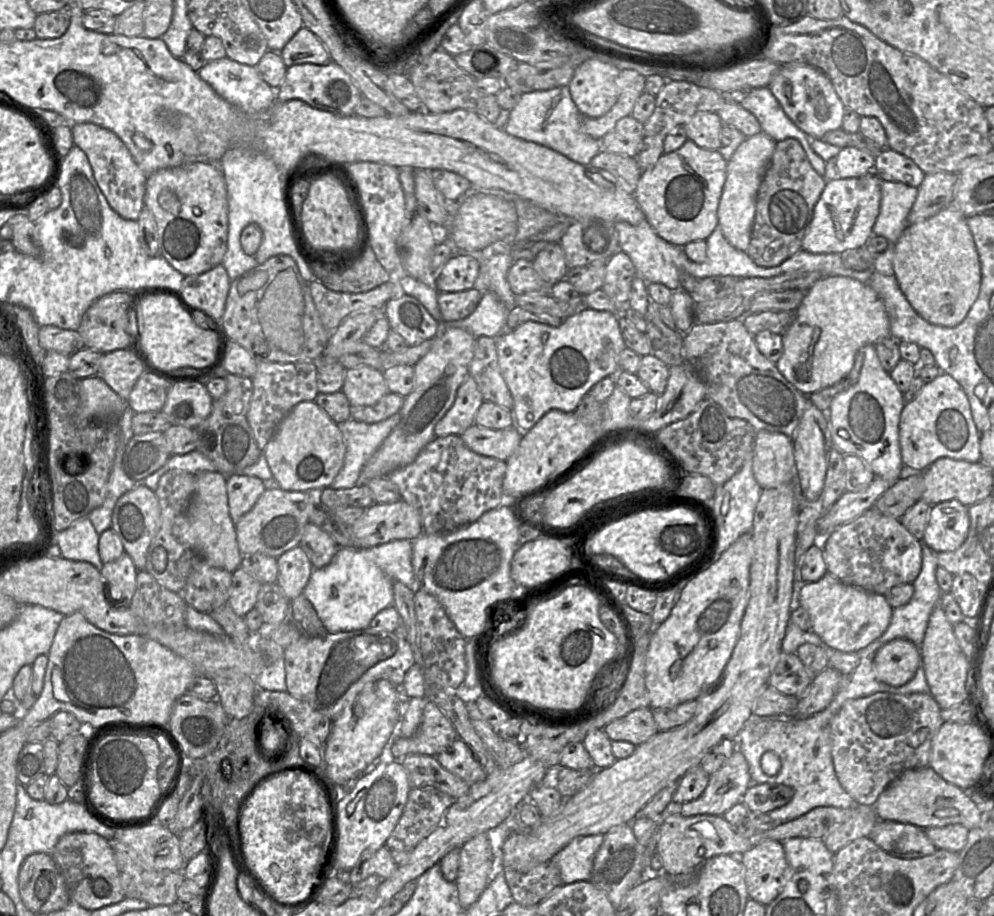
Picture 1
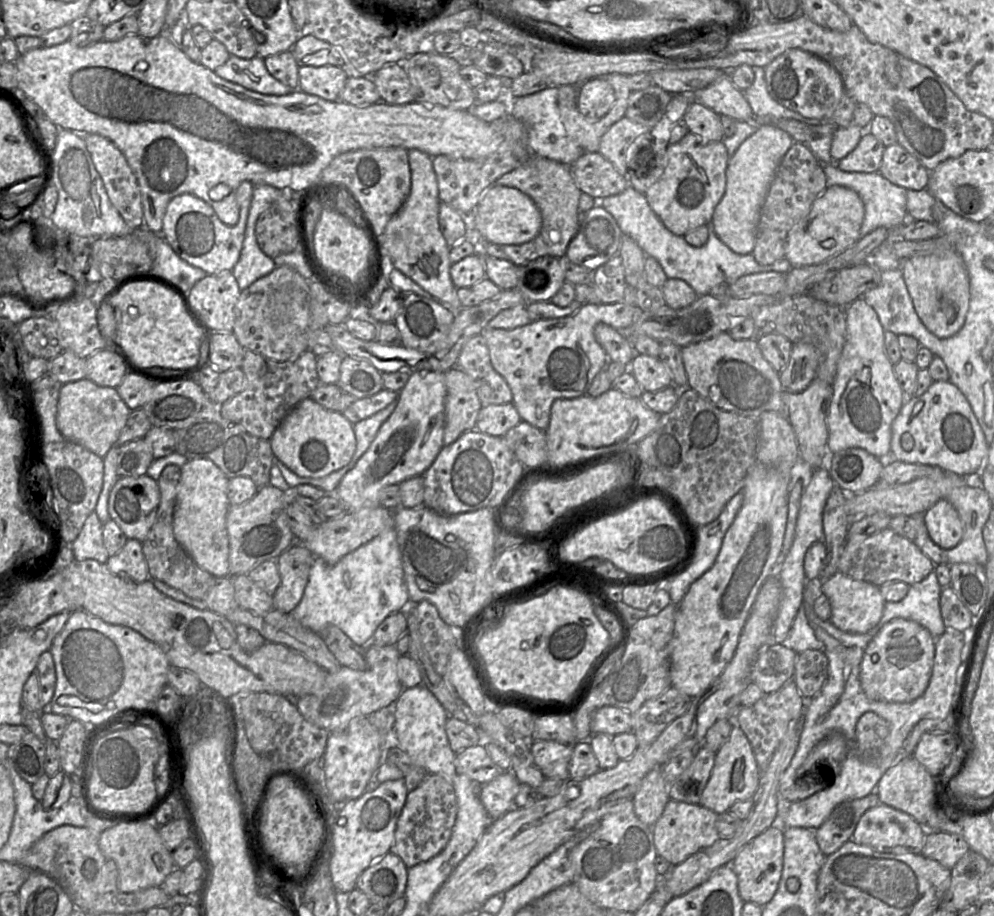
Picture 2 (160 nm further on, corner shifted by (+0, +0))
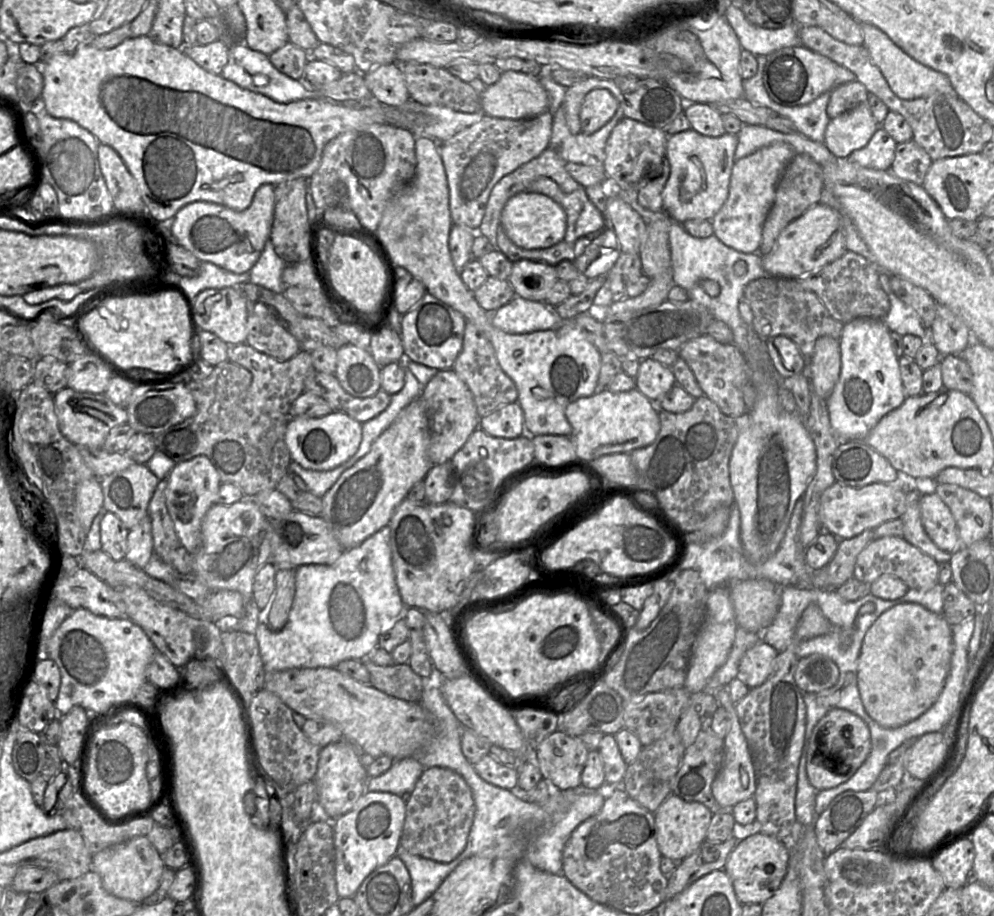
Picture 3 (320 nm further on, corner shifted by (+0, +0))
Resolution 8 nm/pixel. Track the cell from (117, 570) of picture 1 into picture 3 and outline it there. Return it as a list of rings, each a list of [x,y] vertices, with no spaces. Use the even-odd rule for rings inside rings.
[[[145,516],[136,526],[129,530],[125,560],[143,569],[153,555],[153,537],[151,520]]]

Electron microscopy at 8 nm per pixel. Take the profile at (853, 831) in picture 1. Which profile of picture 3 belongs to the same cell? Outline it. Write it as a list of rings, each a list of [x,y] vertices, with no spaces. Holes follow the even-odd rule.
[[[872,789],[836,796],[812,825],[822,851],[828,855],[841,847],[878,805],[879,793]]]

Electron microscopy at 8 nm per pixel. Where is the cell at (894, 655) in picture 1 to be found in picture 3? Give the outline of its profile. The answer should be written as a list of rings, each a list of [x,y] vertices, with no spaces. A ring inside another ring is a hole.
[[[912,602],[883,612],[867,630],[858,657],[858,690],[869,716],[884,728],[897,728],[925,713],[943,690],[952,650],[952,628],[942,614]]]

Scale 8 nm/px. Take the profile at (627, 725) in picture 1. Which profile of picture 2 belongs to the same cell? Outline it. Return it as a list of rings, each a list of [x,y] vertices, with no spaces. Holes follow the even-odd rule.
[[[615,706],[599,708],[591,722],[592,734],[615,735],[632,731],[632,714]]]

